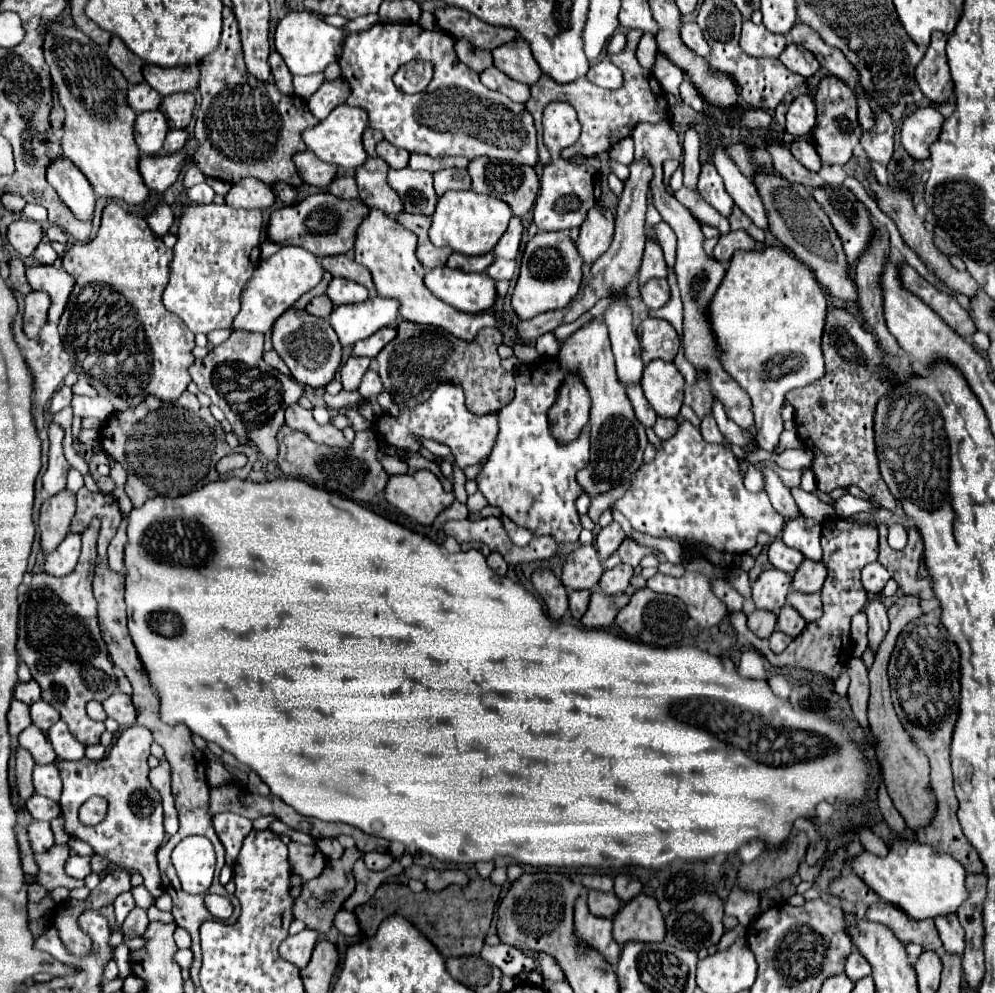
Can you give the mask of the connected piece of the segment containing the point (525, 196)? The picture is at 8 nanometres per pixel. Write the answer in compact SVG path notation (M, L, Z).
M478 157L470 161L468 173L472 177L472 191L484 193L484 195L490 195L494 199L508 203L516 217L524 217L526 213L532 211L536 195L538 195L538 187L540 187L538 175L532 167L516 165L514 161L492 161L488 157Z

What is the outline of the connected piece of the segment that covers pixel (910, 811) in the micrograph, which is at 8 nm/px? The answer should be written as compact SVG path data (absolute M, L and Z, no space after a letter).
M914 595L900 597L888 609L890 631L886 633L884 641L880 643L880 647L876 651L876 661L874 661L872 669L870 669L870 701L868 701L868 721L870 721L872 733L878 737L878 761L882 765L886 789L888 789L892 801L894 801L894 807L898 809L898 813L902 815L906 825L914 831L914 835L916 835L916 831L924 829L932 821L932 817L936 815L936 799L932 797L932 789L930 789L928 757L924 755L922 749L916 747L916 743L912 741L910 733L902 727L902 723L898 719L898 713L896 713L894 703L892 703L892 695L890 695L890 683L888 683L886 667L888 667L890 653L892 653L892 649L896 645L896 637L918 615L922 615L922 609L920 609L918 597L914 597Z

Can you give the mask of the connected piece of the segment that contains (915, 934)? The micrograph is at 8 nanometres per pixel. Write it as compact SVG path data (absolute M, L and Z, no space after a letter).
M880 901L878 905L870 905L866 911L868 921L882 923L894 931L894 935L906 945L906 943L918 943L922 949L940 951L942 941L938 937L938 931L934 927L934 921L912 921L904 911L896 909L894 905L888 905Z

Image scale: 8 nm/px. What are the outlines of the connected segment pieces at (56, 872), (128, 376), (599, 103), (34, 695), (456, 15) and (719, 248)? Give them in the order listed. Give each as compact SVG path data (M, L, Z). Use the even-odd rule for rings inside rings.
M54 845L52 849L34 855L36 865L38 865L38 873L34 875L34 881L38 881L42 887L46 887L46 891L52 891L54 887L74 889L74 887L84 885L82 881L72 879L64 873L62 861L66 861L68 855L70 855L68 845Z
M108 203L104 207L100 231L92 241L72 245L62 257L64 271L74 277L72 295L68 297L58 323L62 343L74 363L74 369L86 373L90 385L100 395L108 397L116 411L138 405L144 395L174 401L192 381L188 367L194 363L194 335L186 329L180 317L172 315L162 305L162 291L168 283L170 261L172 249L168 249L162 239L152 233L152 229L148 229L140 215L128 213L118 203Z
M632 29L628 31L626 35L626 47L618 53L618 55L610 55L610 59L614 61L616 67L620 67L624 71L624 87L618 89L618 91L610 91L610 89L602 89L602 87L596 87L594 83L590 83L588 79L578 79L578 81L572 81L568 85L556 85L548 75L542 75L540 81L536 81L532 87L530 87L530 99L526 103L526 109L532 113L534 117L534 123L537 130L537 144L538 155L542 164L548 164L551 161L551 156L548 149L544 145L543 141L543 127L542 116L544 107L552 101L568 101L576 113L578 113L578 121L582 125L582 131L580 131L580 139L570 145L568 149L562 151L562 155L566 159L572 159L572 157L592 157L600 151L608 151L614 143L618 143L620 139L628 137L634 129L636 123L656 123L660 121L664 115L666 115L666 95L660 87L660 83L656 81L656 77L640 67L638 59L636 59L636 45L640 41L642 33L640 29Z
M28 681L28 683L18 683L14 687L14 699L24 701L28 705L32 705L34 701L40 701L40 687L36 681Z
M444 7L434 11L436 23L442 31L452 35L454 39L466 39L474 47L480 49L496 49L516 37L516 31L510 27L496 27L488 25L486 21L480 21L472 13L458 9L458 7Z
M732 231L724 237L720 237L718 245L714 247L714 259L722 261L724 265L730 261L732 253L742 249L742 251L752 251L756 247L756 241L752 241L752 237L748 237L748 233L744 231Z

